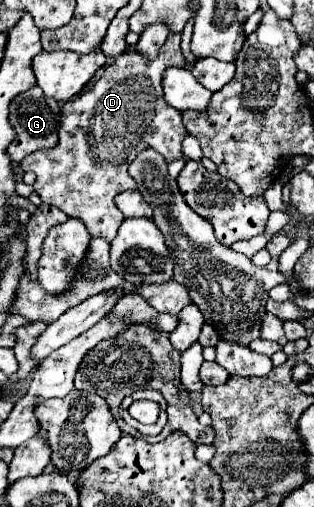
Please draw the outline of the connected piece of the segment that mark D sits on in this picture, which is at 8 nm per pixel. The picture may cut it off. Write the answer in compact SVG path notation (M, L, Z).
M168 35L166 43L160 47L160 53L156 61L144 61L140 53L126 51L120 57L114 59L112 65L104 67L102 75L94 83L94 87L80 97L74 97L72 101L64 103L62 107L62 123L60 123L60 141L52 149L42 149L34 151L24 157L20 167L24 171L34 171L36 173L36 183L34 191L40 195L42 203L54 205L60 211L64 211L68 217L78 217L86 223L88 231L92 237L104 237L112 241L116 237L116 231L120 223L124 221L124 215L120 209L116 209L114 197L122 191L136 189L134 179L128 175L128 165L134 161L134 157L148 149L154 147L158 153L166 157L166 161L174 161L182 157L180 143L186 137L186 129L182 125L182 113L178 109L172 109L162 95L162 73L168 67L188 67L188 63L182 57L180 51L180 35Z

